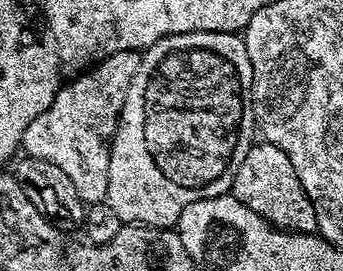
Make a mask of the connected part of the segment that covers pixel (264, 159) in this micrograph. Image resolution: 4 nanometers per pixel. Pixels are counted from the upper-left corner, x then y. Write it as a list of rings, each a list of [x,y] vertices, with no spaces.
[[[267,141],[253,142],[246,153],[242,165],[238,165],[238,173],[234,173],[234,181],[230,194],[246,209],[254,209],[258,217],[282,231],[316,231],[316,214],[314,205],[310,205],[310,197],[306,189],[302,189],[302,181],[298,181],[298,173],[294,173],[294,165],[290,165],[290,157],[278,149],[278,145]]]

